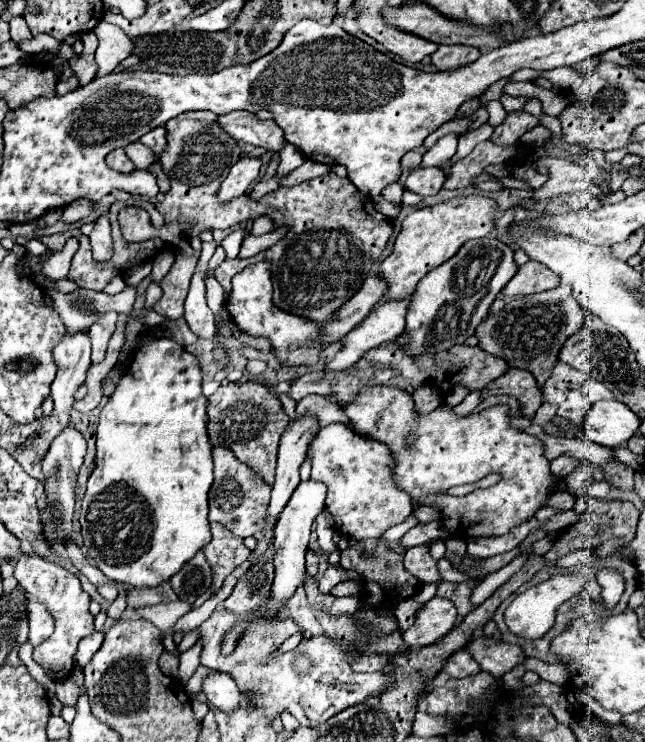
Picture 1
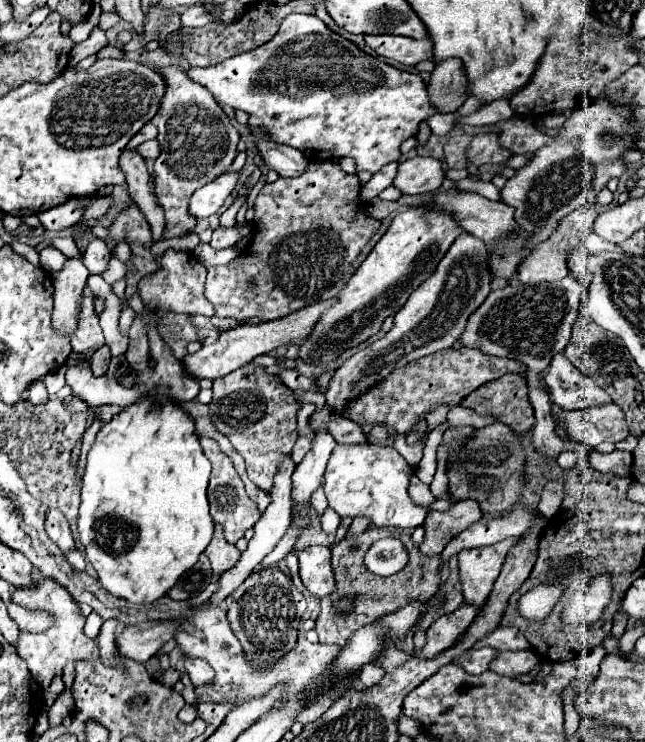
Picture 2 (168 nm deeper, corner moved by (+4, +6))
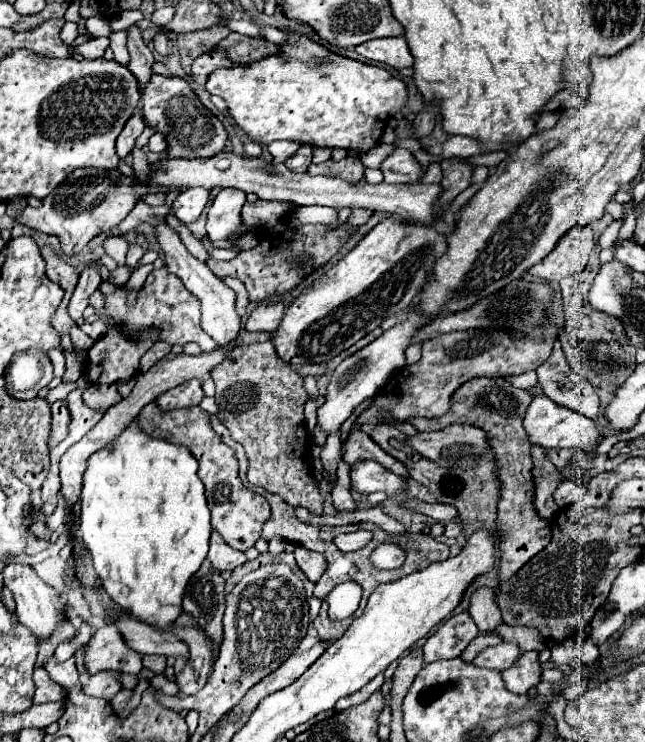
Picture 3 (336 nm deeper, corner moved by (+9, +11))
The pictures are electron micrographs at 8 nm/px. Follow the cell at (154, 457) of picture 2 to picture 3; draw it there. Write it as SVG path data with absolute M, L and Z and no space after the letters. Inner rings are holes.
M127 427L113 449L101 449L91 455L83 477L81 539L87 545L95 571L107 595L139 621L165 629L183 613L183 593L189 579L199 571L209 551L209 507L203 483L197 475L197 459L183 447L161 439L151 439L147 433Z

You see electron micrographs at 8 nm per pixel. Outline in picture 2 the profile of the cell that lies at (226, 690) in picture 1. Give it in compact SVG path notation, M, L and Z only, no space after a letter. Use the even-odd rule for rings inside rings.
M186 658L186 672L190 674L190 680L196 688L212 682L212 678L216 676L212 666L208 666L208 662L204 662L200 658Z

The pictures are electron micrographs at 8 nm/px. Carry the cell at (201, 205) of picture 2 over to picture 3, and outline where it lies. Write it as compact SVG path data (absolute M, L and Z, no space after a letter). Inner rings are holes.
M201 187L187 189L185 193L181 193L181 195L173 201L171 211L173 211L173 215L175 215L181 223L189 225L189 223L193 223L193 221L201 215L201 211L203 211L207 199L209 199L209 191L203 191Z

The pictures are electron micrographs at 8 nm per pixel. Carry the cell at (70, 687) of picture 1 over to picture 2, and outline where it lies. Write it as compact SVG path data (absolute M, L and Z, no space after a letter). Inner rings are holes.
M72 688L64 690L56 702L52 704L52 708L48 710L48 720L50 720L50 726L58 726L62 722L64 716L70 716L72 714Z

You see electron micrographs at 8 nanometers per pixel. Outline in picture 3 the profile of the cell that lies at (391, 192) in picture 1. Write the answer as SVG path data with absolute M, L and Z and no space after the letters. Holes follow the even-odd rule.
M379 143L379 145L375 145L373 149L369 149L367 153L361 153L359 155L359 159L361 159L361 163L365 165L365 167L379 167L381 165L381 161L393 151L395 147L393 145L385 145L385 143Z

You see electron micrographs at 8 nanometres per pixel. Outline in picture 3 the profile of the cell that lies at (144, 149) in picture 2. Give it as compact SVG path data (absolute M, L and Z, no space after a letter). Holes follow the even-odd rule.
M155 133L155 135L149 139L147 147L149 147L149 151L153 151L153 153L165 153L165 151L167 151L167 141L165 141L163 133Z

